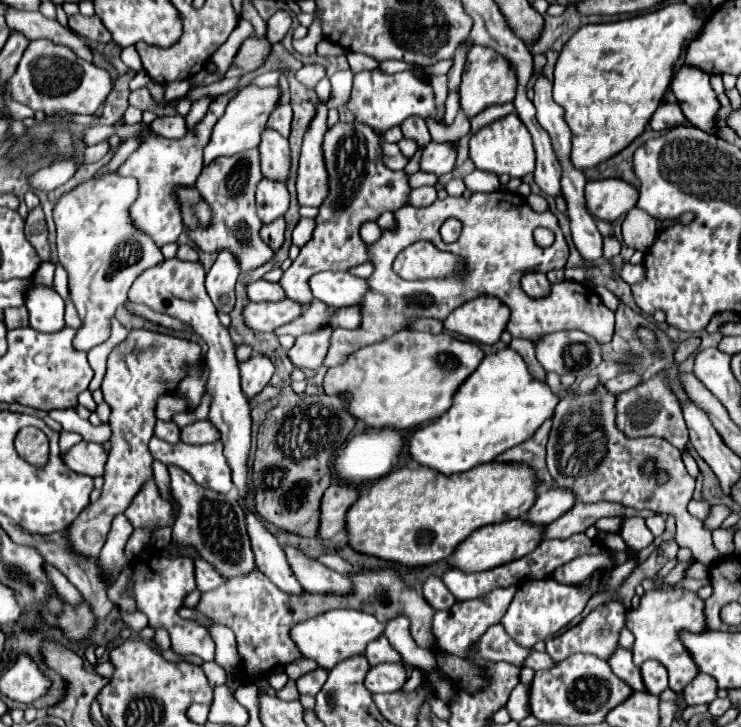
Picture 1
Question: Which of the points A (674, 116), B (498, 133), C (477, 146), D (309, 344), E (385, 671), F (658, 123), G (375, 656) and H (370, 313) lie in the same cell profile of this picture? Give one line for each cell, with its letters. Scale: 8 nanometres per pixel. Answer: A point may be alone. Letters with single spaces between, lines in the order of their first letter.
A F
B C
D
E
G
H

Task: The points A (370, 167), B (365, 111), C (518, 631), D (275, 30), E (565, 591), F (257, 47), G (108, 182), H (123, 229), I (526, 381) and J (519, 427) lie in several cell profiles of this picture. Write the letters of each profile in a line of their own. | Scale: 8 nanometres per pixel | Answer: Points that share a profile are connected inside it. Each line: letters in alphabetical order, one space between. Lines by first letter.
A
B
C E
D
F
G H
I J

